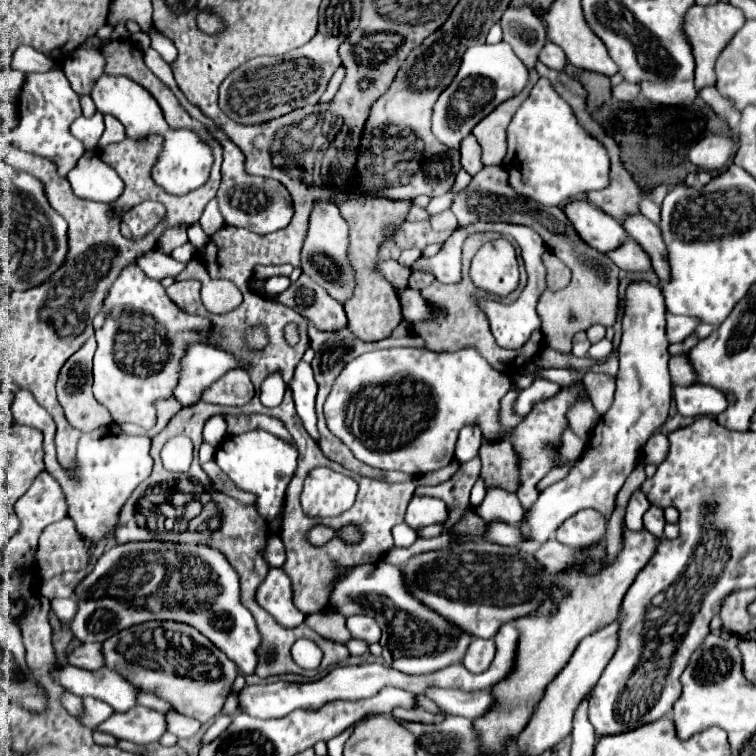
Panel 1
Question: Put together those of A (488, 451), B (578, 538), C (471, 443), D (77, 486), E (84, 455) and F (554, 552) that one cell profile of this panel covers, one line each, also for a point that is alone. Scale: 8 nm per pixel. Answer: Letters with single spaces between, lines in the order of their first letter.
A
B
C
D E
F

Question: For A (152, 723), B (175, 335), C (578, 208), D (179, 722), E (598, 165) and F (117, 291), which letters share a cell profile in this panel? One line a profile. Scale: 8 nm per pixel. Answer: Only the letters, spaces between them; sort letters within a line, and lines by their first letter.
A
B F
C
D
E

